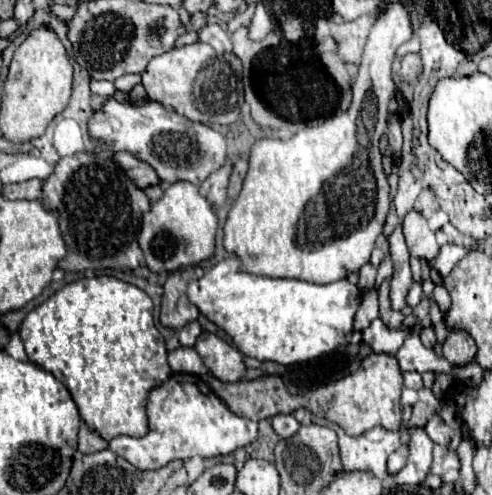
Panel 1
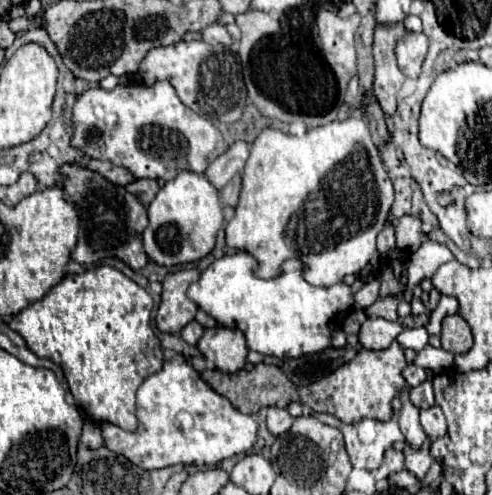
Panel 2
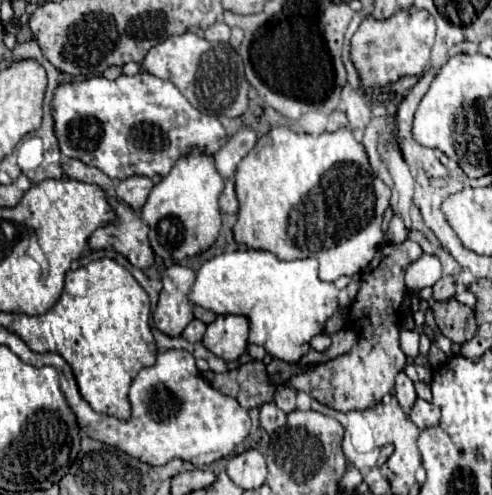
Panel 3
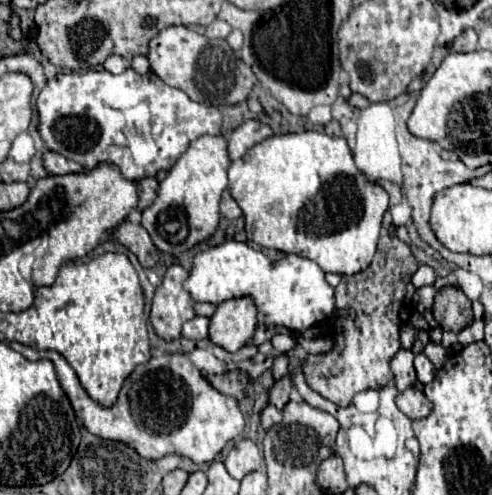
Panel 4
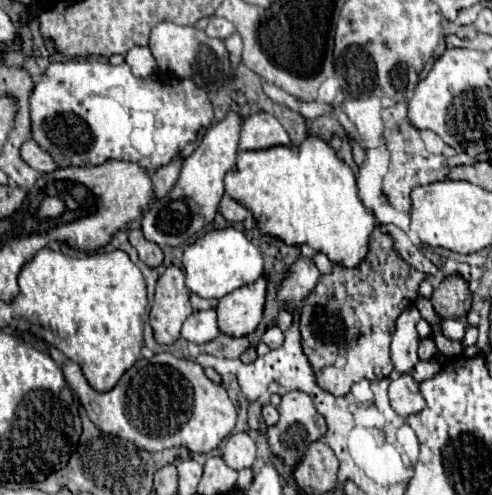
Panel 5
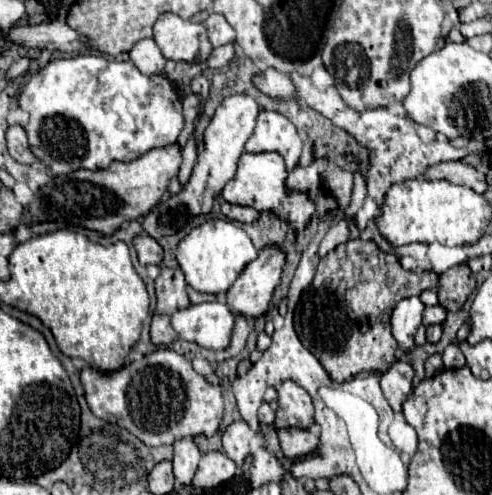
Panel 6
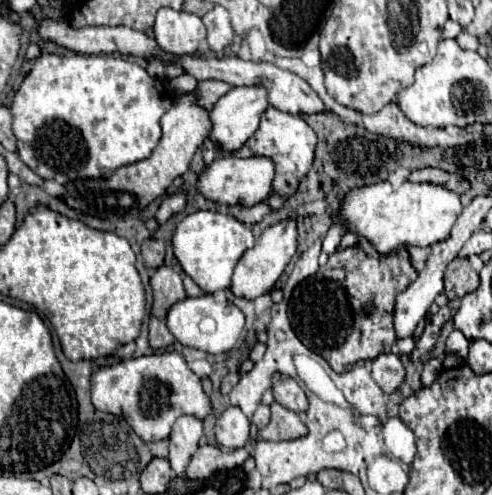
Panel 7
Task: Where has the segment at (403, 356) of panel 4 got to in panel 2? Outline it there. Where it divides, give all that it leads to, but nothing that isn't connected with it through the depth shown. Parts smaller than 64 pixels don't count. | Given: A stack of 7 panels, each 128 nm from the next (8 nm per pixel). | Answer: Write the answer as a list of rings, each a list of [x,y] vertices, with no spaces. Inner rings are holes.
[[[404,386],[400,390],[398,398],[402,400],[402,408],[400,408],[400,430],[406,436],[406,440],[414,448],[418,448],[426,440],[426,434],[420,428],[420,420],[418,420],[418,412],[420,410],[410,402],[410,388],[408,386]]]

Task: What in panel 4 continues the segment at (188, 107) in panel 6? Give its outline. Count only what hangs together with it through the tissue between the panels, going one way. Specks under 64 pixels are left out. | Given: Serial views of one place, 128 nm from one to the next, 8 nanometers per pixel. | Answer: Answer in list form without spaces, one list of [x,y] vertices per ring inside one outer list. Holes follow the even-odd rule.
[[[156,178],[138,180],[138,198],[140,198],[138,210],[140,210],[140,212],[146,210],[146,208],[154,202],[156,194],[158,194],[158,180],[156,180]]]

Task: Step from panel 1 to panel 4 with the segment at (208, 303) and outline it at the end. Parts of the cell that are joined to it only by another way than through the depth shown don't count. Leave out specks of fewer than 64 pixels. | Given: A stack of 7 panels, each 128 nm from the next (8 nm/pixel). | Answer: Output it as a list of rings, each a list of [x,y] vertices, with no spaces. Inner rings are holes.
[[[226,240],[220,246],[210,246],[208,250],[198,252],[192,258],[192,270],[184,288],[196,302],[210,304],[252,296],[258,306],[260,326],[280,324],[288,330],[310,328],[334,310],[334,288],[324,280],[324,270],[316,262],[288,254],[272,264],[260,250],[238,240]],[[278,354],[276,362],[274,362],[274,368],[272,368],[272,376],[274,376],[274,380],[278,382],[286,372],[288,372],[288,360],[286,360],[286,356]]]

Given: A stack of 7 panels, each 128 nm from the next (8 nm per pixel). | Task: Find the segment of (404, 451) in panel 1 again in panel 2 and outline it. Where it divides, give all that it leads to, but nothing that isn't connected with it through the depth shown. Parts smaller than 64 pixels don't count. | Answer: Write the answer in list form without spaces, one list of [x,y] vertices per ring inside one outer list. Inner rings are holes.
[[[388,448],[386,454],[384,454],[384,462],[382,466],[374,472],[376,478],[386,478],[388,474],[392,472],[398,472],[404,468],[404,454],[402,452],[396,452],[394,448]]]

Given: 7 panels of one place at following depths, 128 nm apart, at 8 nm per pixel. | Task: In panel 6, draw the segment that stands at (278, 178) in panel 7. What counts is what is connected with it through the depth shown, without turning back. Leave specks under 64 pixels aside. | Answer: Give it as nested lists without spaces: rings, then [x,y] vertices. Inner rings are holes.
[[[262,110],[254,134],[246,142],[246,152],[278,152],[288,170],[294,170],[302,154],[302,138],[286,116],[274,110]]]

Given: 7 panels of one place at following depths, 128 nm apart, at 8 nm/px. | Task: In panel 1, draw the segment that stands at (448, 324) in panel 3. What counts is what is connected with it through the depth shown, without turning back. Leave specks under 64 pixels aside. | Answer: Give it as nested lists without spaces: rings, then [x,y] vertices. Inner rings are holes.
[[[450,330],[448,338],[444,340],[442,354],[450,364],[466,366],[472,362],[474,354],[476,354],[476,342],[464,330]]]

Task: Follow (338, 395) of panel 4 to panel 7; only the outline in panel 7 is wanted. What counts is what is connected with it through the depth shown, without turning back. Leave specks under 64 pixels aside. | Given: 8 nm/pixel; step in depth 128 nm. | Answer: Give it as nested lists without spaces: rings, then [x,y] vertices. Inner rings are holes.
[[[362,248],[338,250],[330,256],[330,264],[312,278],[302,280],[290,298],[290,324],[300,342],[320,354],[336,372],[358,360],[374,360],[378,354],[392,350],[396,342],[392,326],[394,300],[418,276],[406,248],[378,258],[370,270],[366,260],[370,258],[366,258]]]

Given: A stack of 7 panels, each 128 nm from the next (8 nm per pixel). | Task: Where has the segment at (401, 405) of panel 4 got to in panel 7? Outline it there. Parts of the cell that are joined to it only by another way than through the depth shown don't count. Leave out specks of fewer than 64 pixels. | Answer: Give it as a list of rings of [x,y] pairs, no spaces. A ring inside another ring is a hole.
[[[380,354],[372,360],[372,378],[384,394],[392,394],[404,380],[404,364],[396,354]]]

